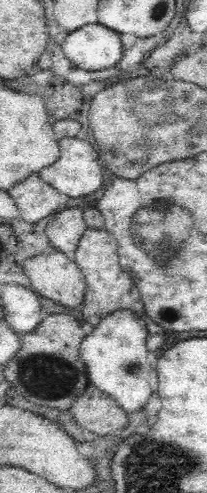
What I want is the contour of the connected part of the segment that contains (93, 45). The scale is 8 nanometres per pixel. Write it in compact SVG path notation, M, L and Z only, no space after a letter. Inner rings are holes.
M100 23L87 24L59 41L64 56L78 68L96 74L122 56L121 36Z

